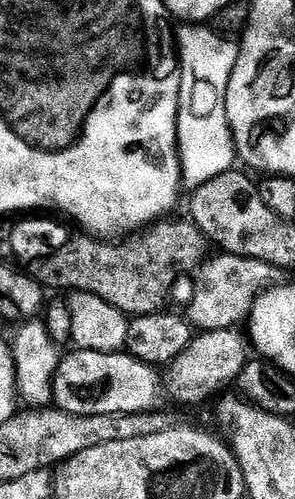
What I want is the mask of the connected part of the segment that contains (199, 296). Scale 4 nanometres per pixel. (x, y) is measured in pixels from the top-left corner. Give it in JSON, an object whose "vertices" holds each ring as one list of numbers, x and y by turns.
{"vertices":[[223,252,217,255,217,258,209,257,199,267,195,275,196,291,192,294,192,303,188,306,188,314,186,313,187,319,202,332,239,327,239,322,249,317,261,290,273,281,273,267,267,266,265,262]]}

